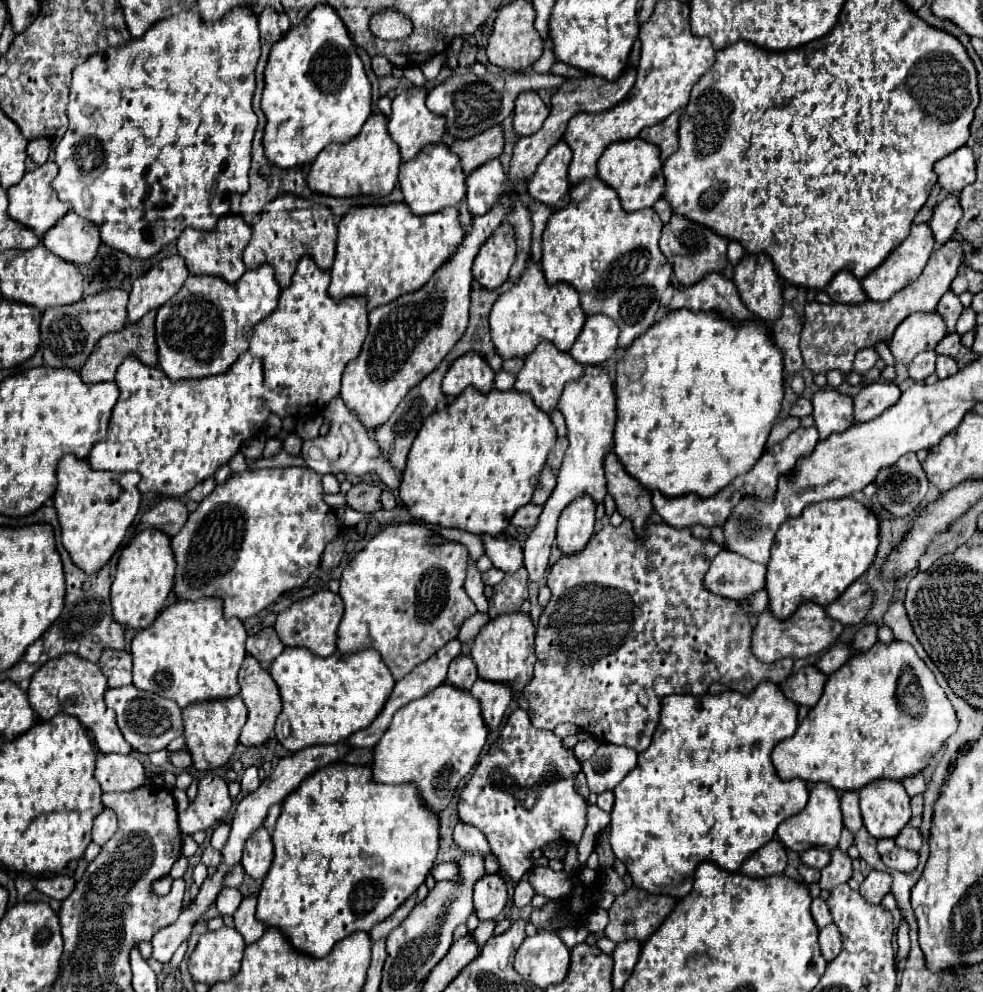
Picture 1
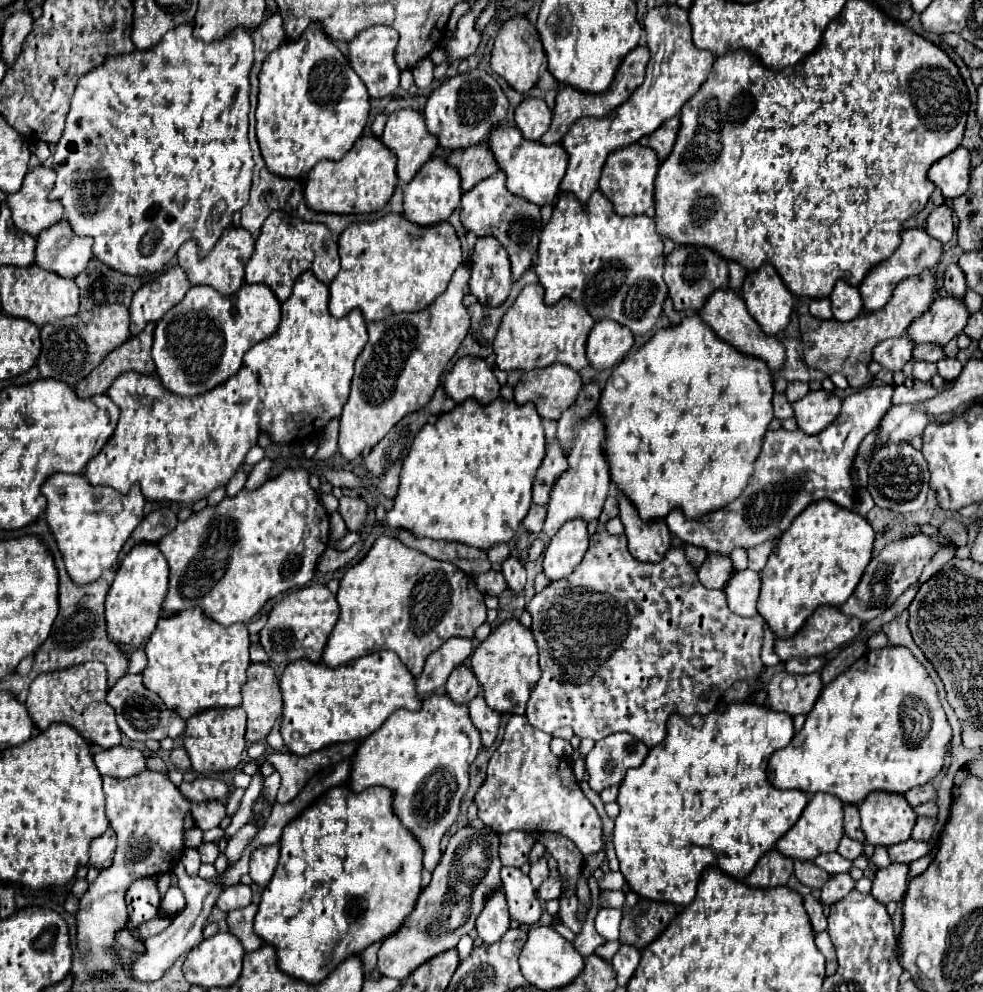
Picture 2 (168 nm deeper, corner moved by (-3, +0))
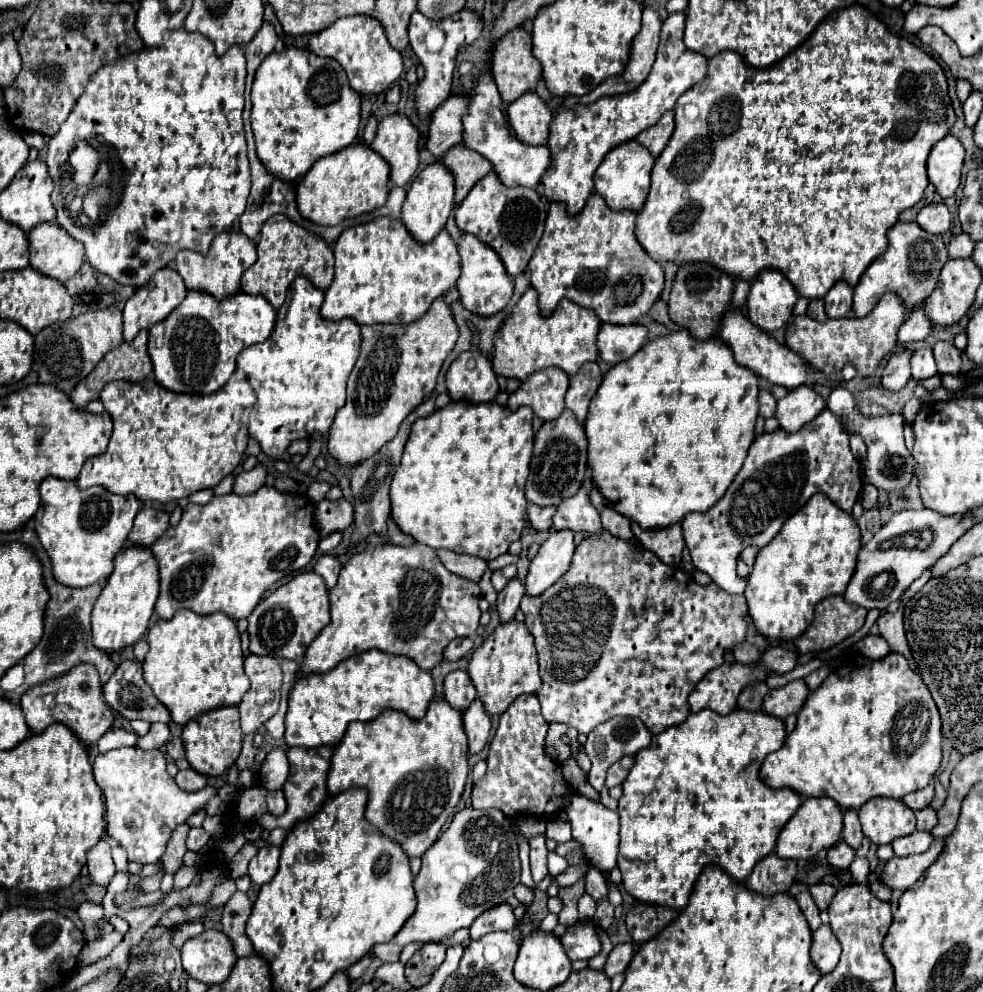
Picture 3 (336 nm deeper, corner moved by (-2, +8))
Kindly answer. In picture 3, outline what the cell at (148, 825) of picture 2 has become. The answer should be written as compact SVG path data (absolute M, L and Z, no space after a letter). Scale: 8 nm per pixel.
M120 748L98 754L94 762L94 778L106 802L108 836L126 848L128 860L138 864L160 864L172 830L184 824L186 818L216 794L216 788L206 786L198 792L184 792L166 772L166 758L160 750Z

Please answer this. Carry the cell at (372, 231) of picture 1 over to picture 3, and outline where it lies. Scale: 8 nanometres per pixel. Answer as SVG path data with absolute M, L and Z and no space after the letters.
M382 216L352 226L334 246L334 280L320 310L324 320L352 318L356 324L410 324L424 316L432 302L456 286L460 256L454 240L442 230L432 242L418 244L400 220Z

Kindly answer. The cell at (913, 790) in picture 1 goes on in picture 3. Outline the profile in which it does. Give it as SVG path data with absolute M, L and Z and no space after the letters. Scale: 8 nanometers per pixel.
M934 784L926 786L924 790L916 790L916 792L908 794L908 796L904 796L902 802L904 802L910 810L922 810L922 808L926 808L926 806L932 802L932 798L934 798Z

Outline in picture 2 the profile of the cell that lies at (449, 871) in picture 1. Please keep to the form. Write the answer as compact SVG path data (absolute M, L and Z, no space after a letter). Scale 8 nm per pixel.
M435 692L421 700L419 710L393 712L379 730L375 730L371 736L361 740L353 756L349 786L355 792L361 792L369 786L387 786L395 790L393 810L397 812L401 822L413 832L413 836L421 842L425 850L423 868L433 872L441 860L439 840L457 818L461 798L469 786L469 766L477 758L479 750L481 750L481 734L477 732L477 728L473 728L473 722L469 720L469 708L465 704L453 704L453 700L449 700L449 694L445 692L439 694Z

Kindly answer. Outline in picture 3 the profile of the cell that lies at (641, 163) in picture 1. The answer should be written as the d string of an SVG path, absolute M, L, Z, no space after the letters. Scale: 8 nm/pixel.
M636 140L624 142L620 146L616 146L612 152L608 152L604 162L596 170L596 174L594 174L594 188L606 200L606 204L612 210L640 212L644 202L646 202L646 196L648 196L652 166L654 166L654 156L648 152L648 148L644 148Z

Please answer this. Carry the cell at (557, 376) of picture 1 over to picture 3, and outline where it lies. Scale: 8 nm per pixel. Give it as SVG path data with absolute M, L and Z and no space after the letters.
M544 368L528 376L522 386L510 394L508 408L516 410L520 406L530 406L532 412L542 420L554 420L564 410L564 396L570 378L558 368Z

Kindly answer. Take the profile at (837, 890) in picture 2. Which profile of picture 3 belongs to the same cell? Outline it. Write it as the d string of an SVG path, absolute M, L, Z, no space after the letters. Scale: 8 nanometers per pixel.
M820 882L820 884L812 884L812 886L810 886L810 894L812 894L816 906L818 906L820 910L826 910L826 908L830 906L834 894L836 894L836 888L834 888L832 884Z

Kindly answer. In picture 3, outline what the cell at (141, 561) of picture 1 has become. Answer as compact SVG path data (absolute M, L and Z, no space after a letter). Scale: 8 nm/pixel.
M132 546L122 550L114 560L114 572L110 574L92 610L94 646L106 654L112 654L122 652L130 644L136 644L148 630L156 598L158 598L158 564L150 548Z

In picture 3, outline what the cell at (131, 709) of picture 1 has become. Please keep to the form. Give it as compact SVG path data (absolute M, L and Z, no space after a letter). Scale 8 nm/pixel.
M124 660L118 664L116 672L110 676L110 680L104 684L104 700L122 716L128 720L146 720L146 722L170 722L168 710L160 704L160 700L156 700L156 696L152 694L150 686L146 684L144 676L142 676L142 664L138 660Z

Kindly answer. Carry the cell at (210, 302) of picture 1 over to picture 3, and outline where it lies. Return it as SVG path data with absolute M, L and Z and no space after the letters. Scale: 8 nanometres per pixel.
M196 290L188 292L184 302L164 322L150 328L148 354L154 364L156 382L162 388L178 392L178 394L204 396L204 394L218 392L220 386L224 386L230 380L230 376L234 374L236 356L244 348L264 342L274 330L274 320L276 320L276 310L262 296L250 296L250 294L238 292L238 294L218 302L218 300L212 300L212 296L206 292L196 292Z

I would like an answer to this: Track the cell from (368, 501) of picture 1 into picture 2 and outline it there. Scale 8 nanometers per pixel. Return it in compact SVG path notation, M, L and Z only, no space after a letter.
M341 496L339 498L339 514L343 516L347 528L351 532L359 532L359 528L363 526L365 518L367 518L367 512L369 512L369 506L365 502L365 498L361 496Z

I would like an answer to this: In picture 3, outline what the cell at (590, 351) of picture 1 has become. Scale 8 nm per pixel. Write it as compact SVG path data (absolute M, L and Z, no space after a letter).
M602 324L598 332L600 358L606 364L614 366L634 356L644 346L646 340L648 340L648 328L642 324L628 324L628 326Z

